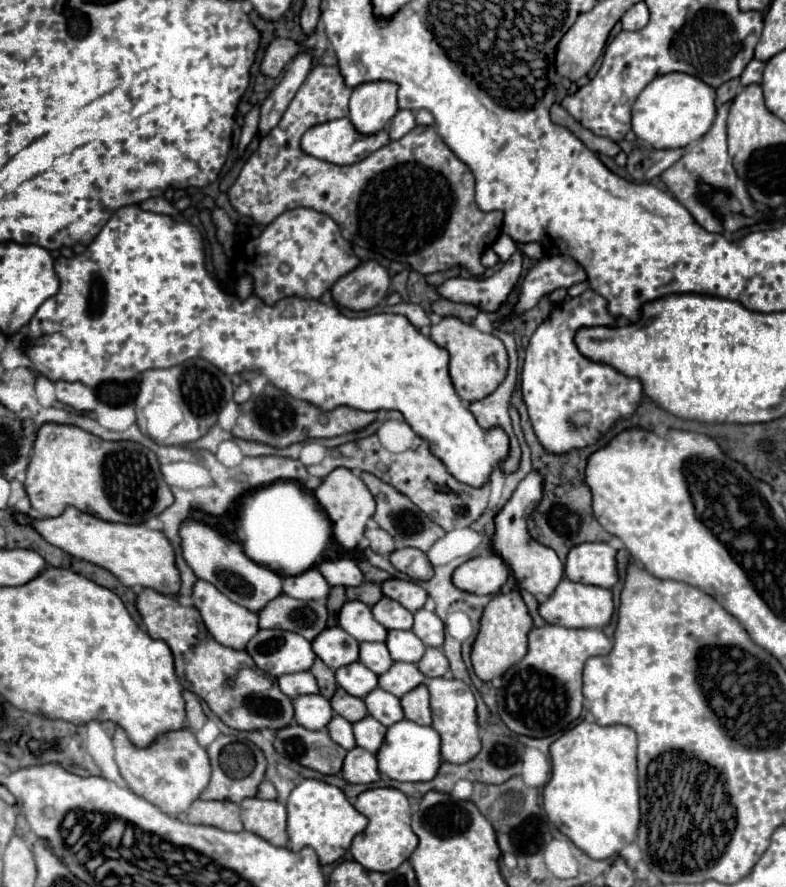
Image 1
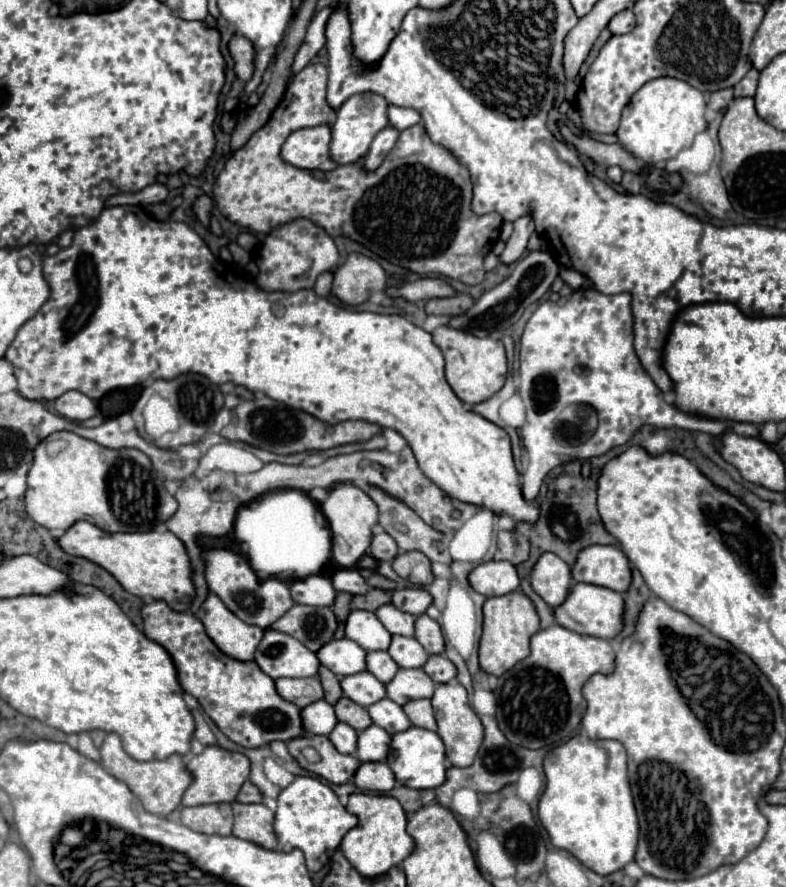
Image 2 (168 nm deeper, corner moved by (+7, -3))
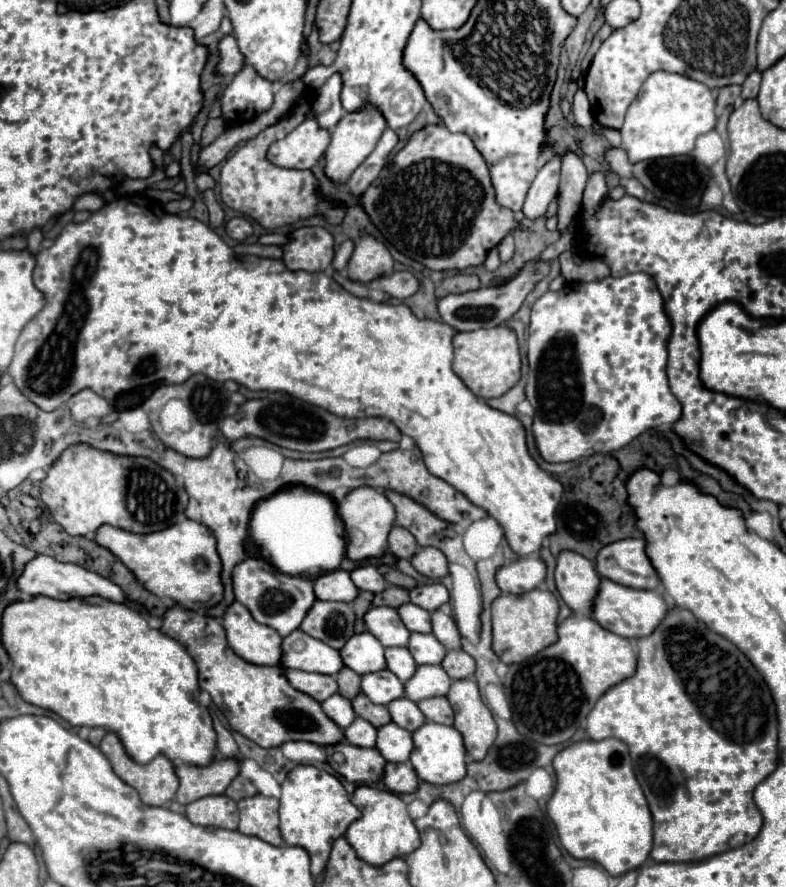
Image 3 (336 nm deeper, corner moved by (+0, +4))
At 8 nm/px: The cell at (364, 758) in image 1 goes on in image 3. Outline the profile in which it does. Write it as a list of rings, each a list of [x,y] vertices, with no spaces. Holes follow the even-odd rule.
[[[386,763],[382,781],[394,793],[412,793],[418,787],[418,777],[410,763]]]

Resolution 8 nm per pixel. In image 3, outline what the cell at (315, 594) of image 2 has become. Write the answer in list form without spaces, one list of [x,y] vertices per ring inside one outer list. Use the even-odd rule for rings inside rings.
[[[336,569],[322,573],[314,579],[314,595],[322,601],[346,601],[350,603],[358,595],[358,587],[352,583],[350,573]]]

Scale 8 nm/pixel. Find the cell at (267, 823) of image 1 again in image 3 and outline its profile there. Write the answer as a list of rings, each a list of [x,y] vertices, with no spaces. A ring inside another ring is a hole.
[[[254,795],[238,801],[240,827],[244,835],[254,835],[270,845],[284,845],[278,829],[278,799]]]

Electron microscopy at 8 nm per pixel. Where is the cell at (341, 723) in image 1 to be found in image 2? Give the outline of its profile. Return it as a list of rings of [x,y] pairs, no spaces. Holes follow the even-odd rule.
[[[339,722],[335,726],[335,730],[329,734],[329,740],[341,754],[355,754],[357,750],[357,730],[345,722]]]

